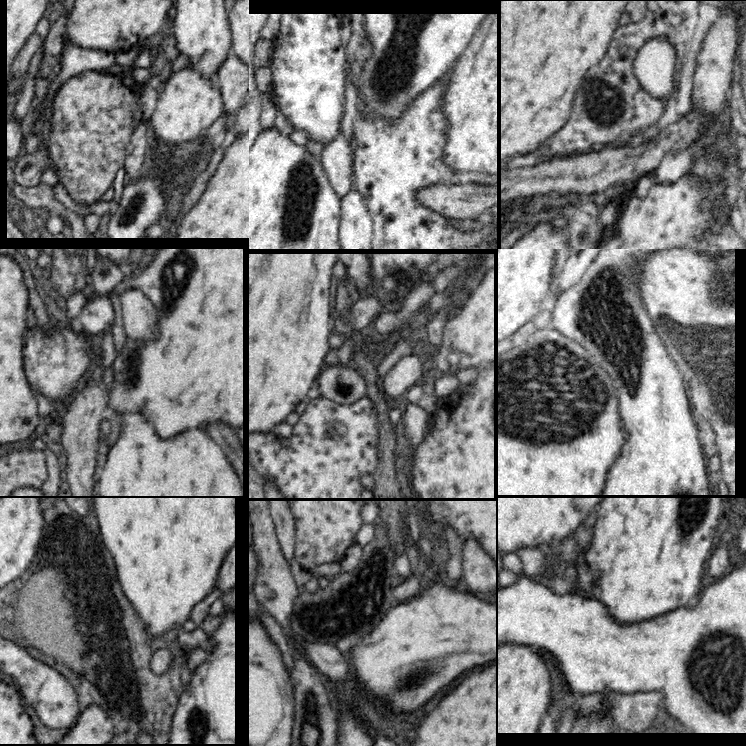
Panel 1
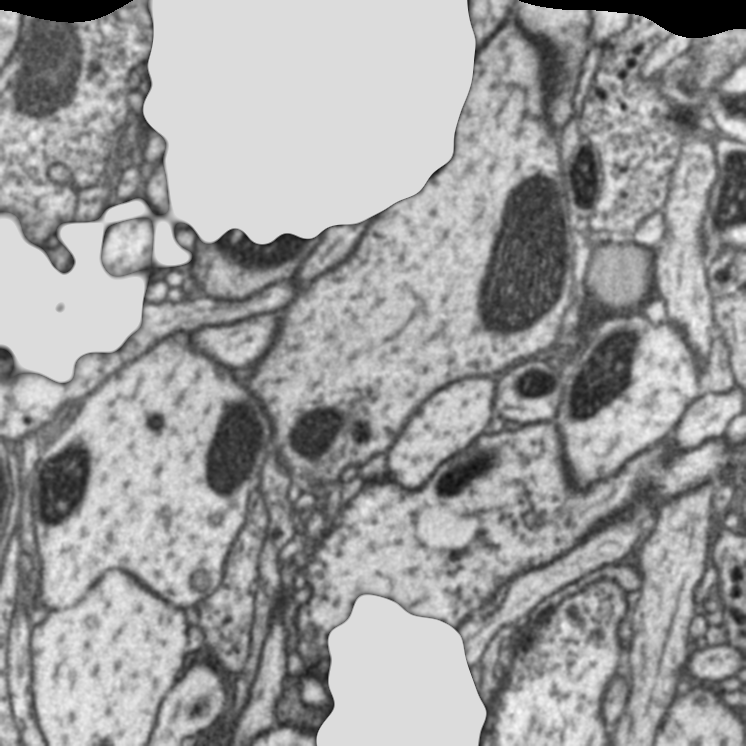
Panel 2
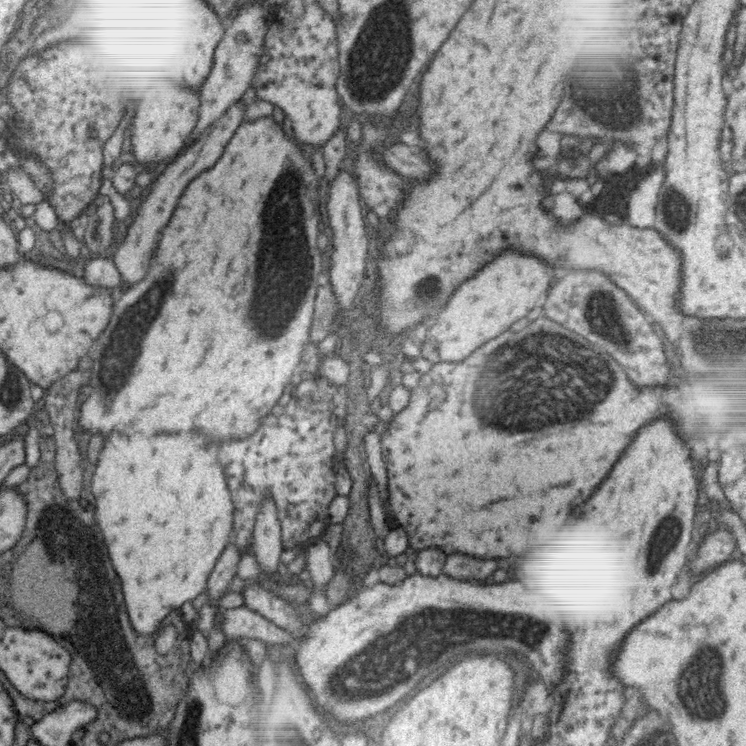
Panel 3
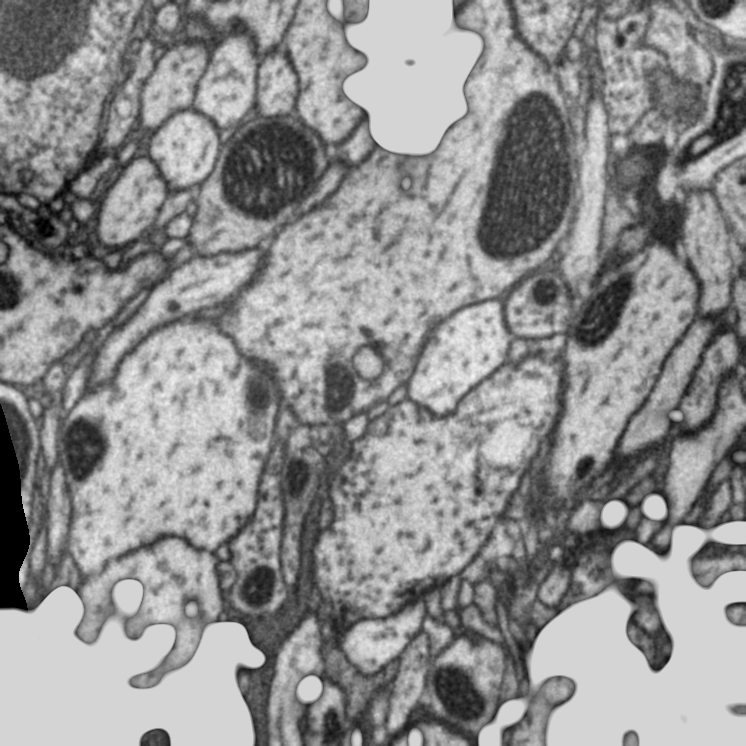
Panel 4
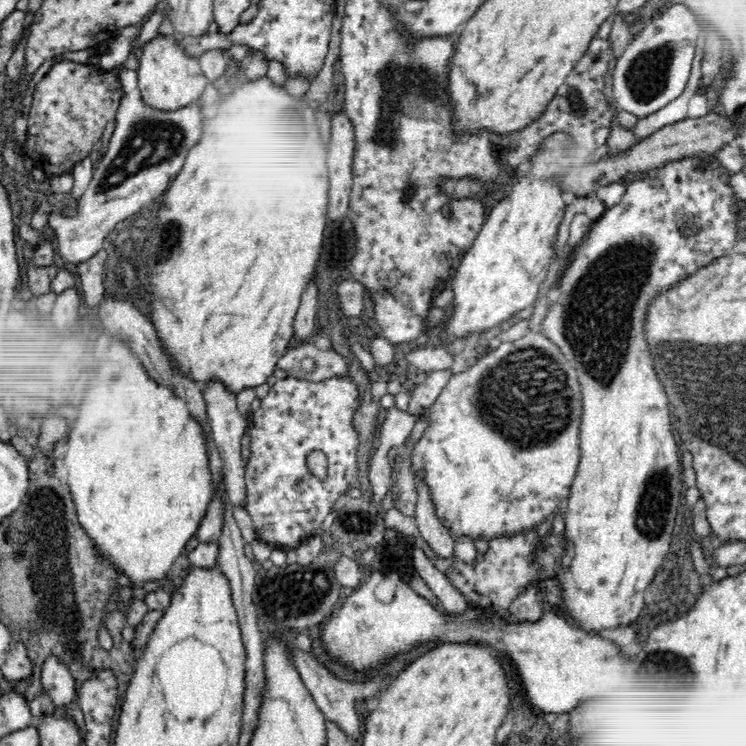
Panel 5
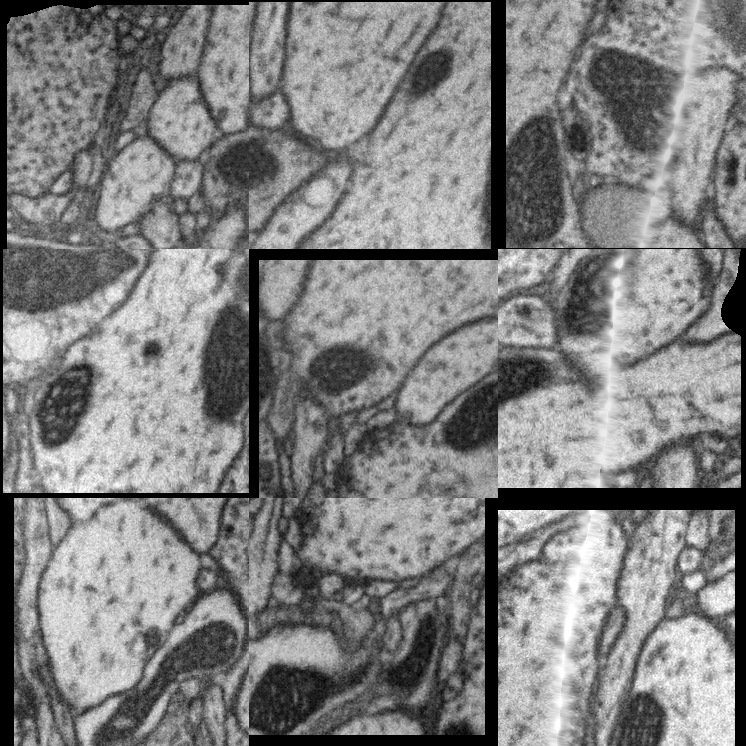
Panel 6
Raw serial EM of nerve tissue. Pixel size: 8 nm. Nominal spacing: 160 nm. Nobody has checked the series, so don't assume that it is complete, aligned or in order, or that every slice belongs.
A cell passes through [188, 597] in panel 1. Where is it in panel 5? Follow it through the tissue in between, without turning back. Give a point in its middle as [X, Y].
[138, 463]

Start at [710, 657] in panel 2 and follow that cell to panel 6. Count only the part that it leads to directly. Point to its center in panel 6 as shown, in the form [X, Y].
[719, 599]

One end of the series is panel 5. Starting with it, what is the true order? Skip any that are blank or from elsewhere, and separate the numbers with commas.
5, 1, 3, 6, 2, 4

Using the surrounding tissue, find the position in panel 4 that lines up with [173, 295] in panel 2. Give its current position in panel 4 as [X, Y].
[190, 233]

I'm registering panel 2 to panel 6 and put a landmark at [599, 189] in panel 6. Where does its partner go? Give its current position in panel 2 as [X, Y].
[604, 248]

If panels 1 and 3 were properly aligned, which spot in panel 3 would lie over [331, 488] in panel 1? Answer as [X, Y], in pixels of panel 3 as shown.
[320, 460]

